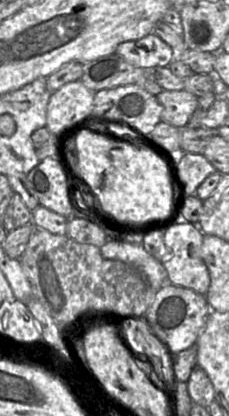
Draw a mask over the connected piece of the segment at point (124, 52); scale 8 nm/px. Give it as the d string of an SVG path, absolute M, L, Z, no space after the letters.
M153 32L147 36L121 43L116 54L135 67L166 67L176 58L176 51Z

